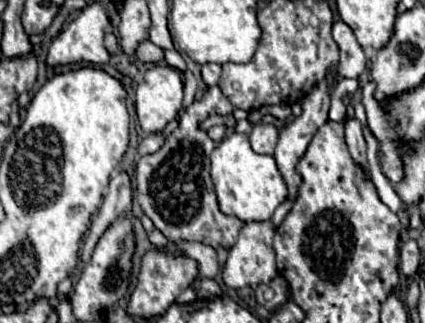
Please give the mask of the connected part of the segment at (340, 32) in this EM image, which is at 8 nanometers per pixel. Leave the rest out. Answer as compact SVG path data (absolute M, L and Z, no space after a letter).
M337 20L333 24L333 38L341 50L341 58L339 58L339 64L335 68L335 70L339 70L339 78L335 78L335 84L341 78L359 78L359 74L365 72L367 58L363 54L363 48L355 40L353 30L345 22Z

